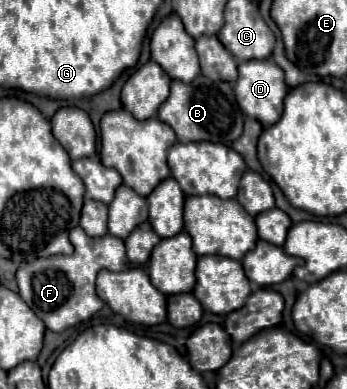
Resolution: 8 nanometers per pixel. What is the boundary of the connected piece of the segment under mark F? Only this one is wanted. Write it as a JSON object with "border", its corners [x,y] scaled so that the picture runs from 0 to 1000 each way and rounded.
{"border":[[[219,581],[213,591],[202,591],[202,622],[213,632],[213,648],[202,658],[104,663],[98,674],[69,674],[46,699],[63,771],[150,853],[207,843],[277,807],[300,787],[300,776],[277,761],[271,725],[282,694],[305,689],[323,699],[346,699],[369,679],[357,617],[329,612],[323,602],[300,602],[294,612],[259,612],[231,581]]]}

